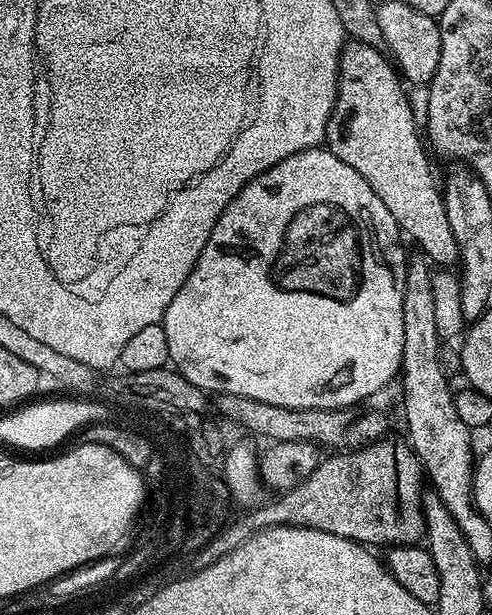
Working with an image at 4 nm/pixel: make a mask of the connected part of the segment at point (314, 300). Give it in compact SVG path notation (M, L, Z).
M324 146L290 154L290 158L270 166L270 170L249 182L236 195L234 202L222 210L218 222L214 222L214 230L194 270L190 270L190 278L182 282L182 290L174 294L174 302L166 306L162 323L166 330L166 346L170 346L169 361L205 394L242 394L242 398L258 398L258 402L287 408L351 409L363 405L360 404L363 400L382 391L395 376L397 379L402 368L402 298L406 290L408 262L400 240L402 233L394 222L394 214L386 210L382 198L370 190L370 182L366 182L358 170L346 166L342 158Z

